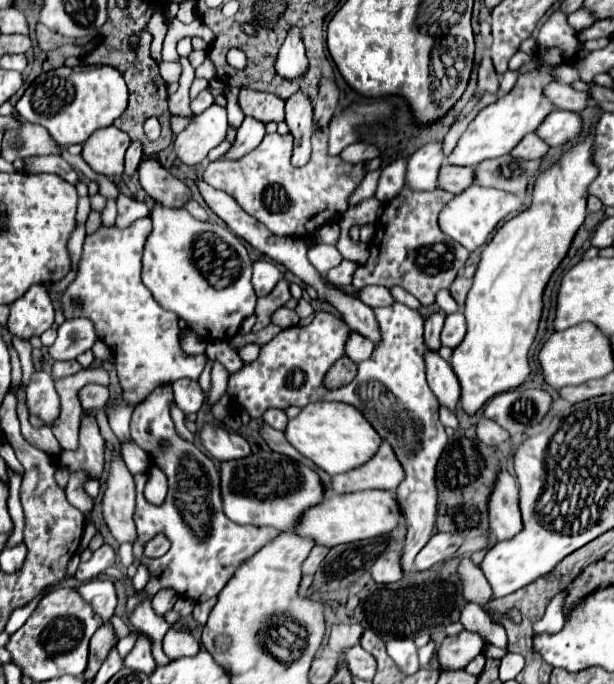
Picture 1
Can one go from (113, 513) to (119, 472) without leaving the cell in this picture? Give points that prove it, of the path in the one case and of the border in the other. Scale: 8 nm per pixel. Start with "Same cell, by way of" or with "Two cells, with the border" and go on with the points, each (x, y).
Same cell, by way of (120, 493)

